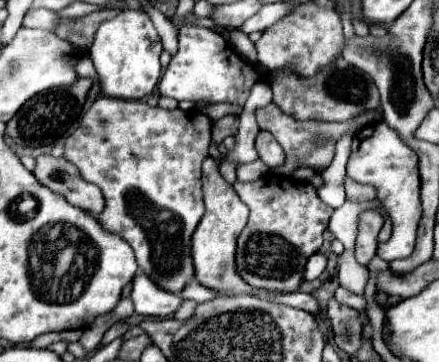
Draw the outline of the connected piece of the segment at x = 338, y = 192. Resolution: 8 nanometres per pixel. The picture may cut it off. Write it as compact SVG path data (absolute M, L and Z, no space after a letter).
M354 132L344 134L338 142L336 142L336 156L332 160L332 164L320 174L324 184L318 186L318 196L332 208L338 208L344 204L346 194L344 194L344 178L346 178L346 160L350 154L350 144L352 144Z

